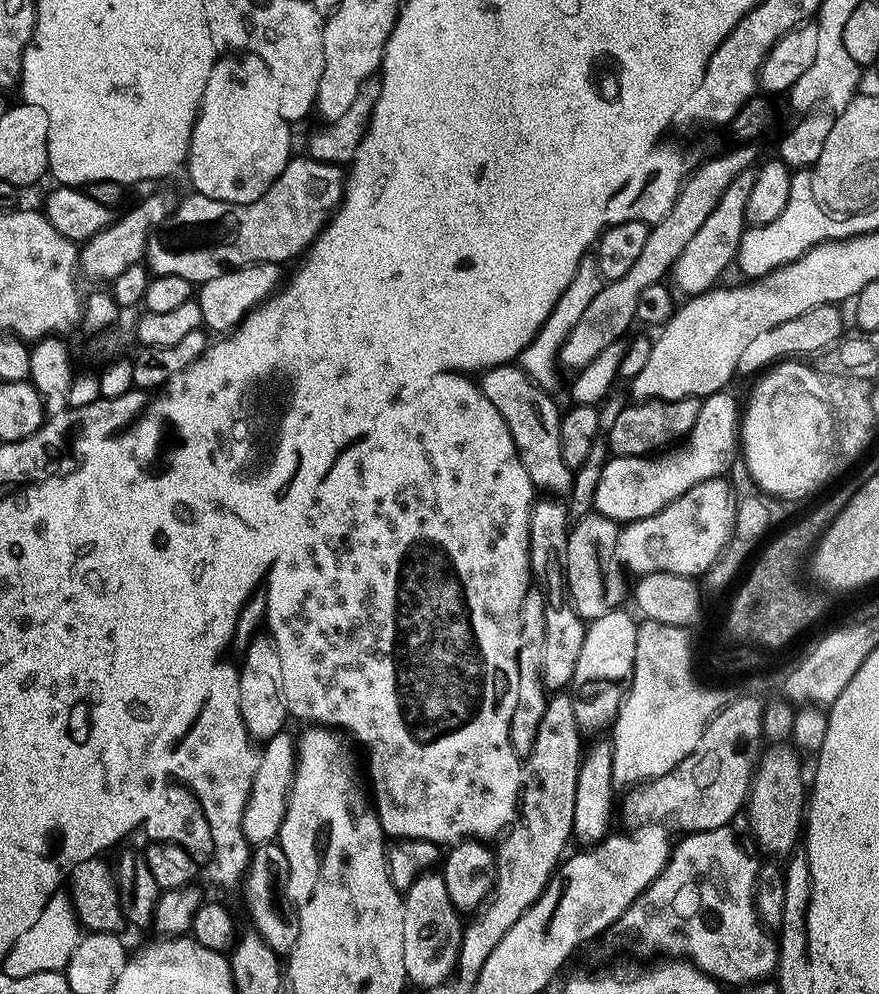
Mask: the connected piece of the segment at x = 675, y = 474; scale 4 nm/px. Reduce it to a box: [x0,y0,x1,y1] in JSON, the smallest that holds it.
[594,390,742,522]

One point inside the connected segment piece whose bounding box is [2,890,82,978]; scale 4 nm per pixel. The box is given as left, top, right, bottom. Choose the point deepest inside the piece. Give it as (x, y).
(47, 946)

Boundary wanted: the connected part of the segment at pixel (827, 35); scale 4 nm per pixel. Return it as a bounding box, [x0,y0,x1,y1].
[786,3,861,114]

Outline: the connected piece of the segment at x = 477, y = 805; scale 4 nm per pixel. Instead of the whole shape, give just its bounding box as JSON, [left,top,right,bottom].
[335,688,522,846]

